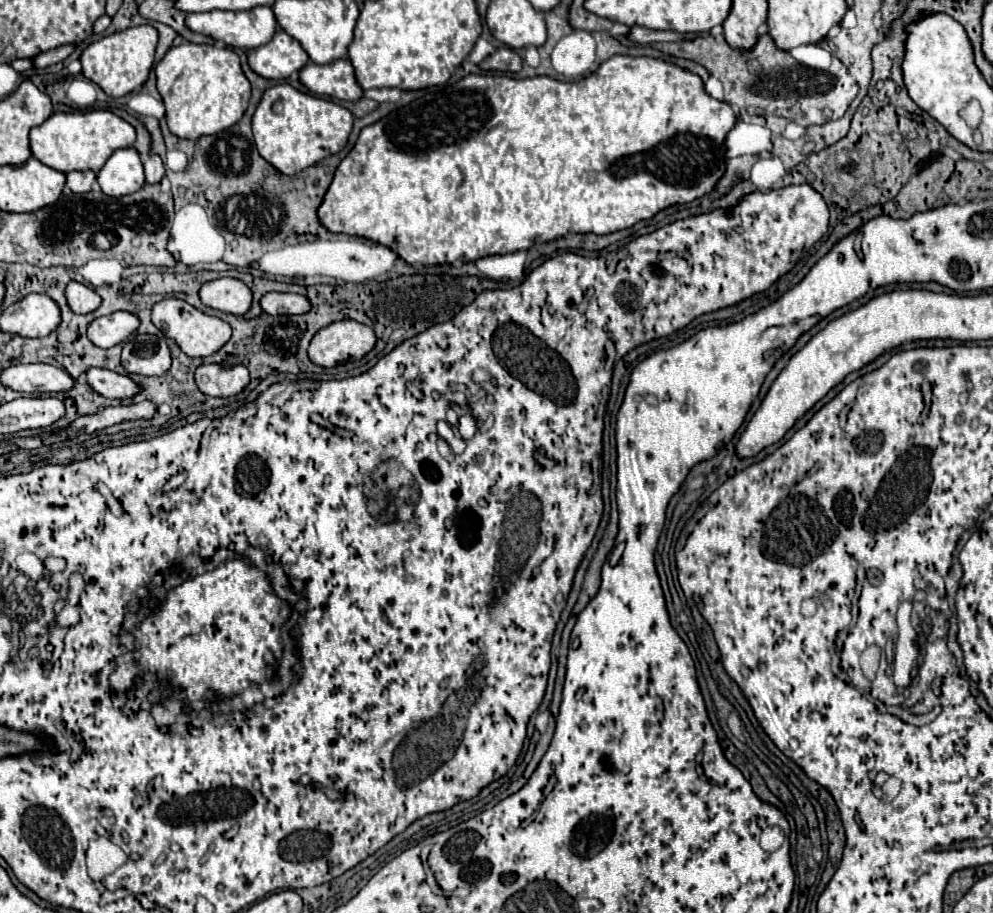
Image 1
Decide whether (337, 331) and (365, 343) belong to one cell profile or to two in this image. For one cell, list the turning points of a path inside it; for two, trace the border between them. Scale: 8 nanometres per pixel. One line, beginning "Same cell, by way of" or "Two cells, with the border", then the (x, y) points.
Same cell, by way of (351, 334)

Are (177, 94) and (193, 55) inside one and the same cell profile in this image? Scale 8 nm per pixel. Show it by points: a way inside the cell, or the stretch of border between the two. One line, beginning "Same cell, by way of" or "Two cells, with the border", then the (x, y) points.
Same cell, by way of (185, 75)

